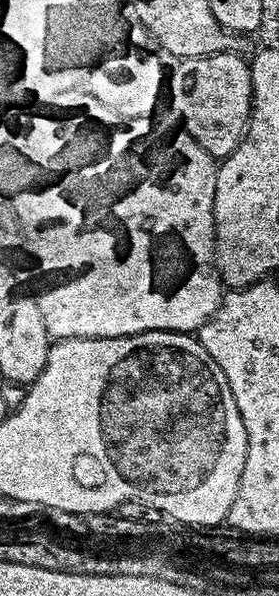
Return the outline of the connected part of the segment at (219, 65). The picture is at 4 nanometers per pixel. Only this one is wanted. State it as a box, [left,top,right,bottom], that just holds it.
[168,51,254,161]

